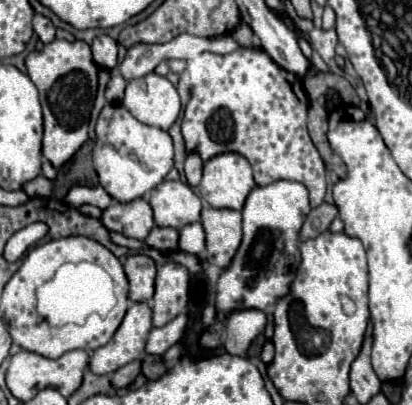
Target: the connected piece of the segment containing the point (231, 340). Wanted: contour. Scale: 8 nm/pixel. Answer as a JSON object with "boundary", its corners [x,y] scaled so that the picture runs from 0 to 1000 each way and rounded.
{"boundary":[[[629,765],[566,770],[551,790],[546,869],[566,879],[595,879],[604,849],[638,820],[643,800],[648,800],[643,770]]]}

